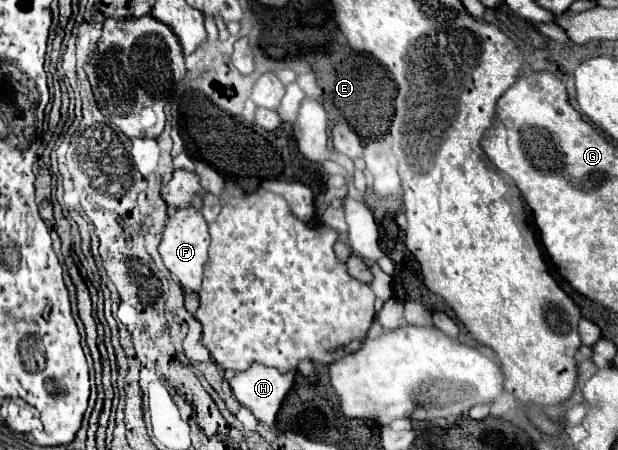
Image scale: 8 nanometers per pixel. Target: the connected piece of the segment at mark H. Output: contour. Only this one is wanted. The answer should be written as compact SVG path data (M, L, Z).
M252 364L252 368L244 372L226 370L224 378L242 406L248 406L260 422L274 426L276 412L286 392L292 388L294 374L296 370L280 372L278 368Z

